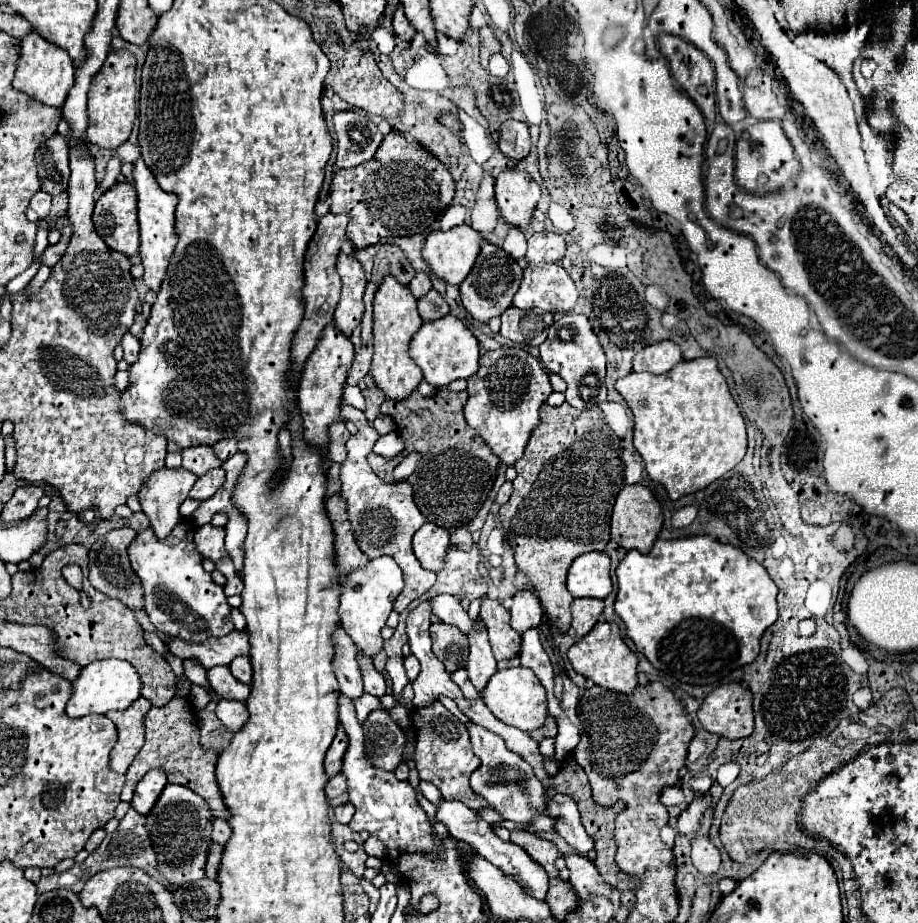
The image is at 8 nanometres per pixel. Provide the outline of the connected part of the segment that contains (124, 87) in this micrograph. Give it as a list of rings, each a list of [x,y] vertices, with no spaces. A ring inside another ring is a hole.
[[[120,49],[112,51],[106,57],[102,69],[94,75],[94,81],[90,83],[88,91],[88,131],[86,131],[86,137],[92,145],[114,151],[130,137],[130,131],[138,114],[135,69],[134,55],[126,49]]]

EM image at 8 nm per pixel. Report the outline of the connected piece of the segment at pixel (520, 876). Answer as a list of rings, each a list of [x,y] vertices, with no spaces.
[[[440,799],[436,803],[436,821],[446,825],[448,833],[454,839],[470,843],[484,859],[488,859],[500,871],[506,871],[506,875],[510,875],[530,897],[534,897],[534,899],[544,899],[546,897],[546,891],[548,891],[546,871],[542,871],[542,867],[538,867],[538,863],[534,863],[534,859],[530,859],[530,855],[526,855],[526,851],[522,851],[522,847],[518,847],[514,843],[504,843],[494,833],[492,825],[486,823],[484,819],[480,819],[472,809],[464,807],[460,801],[454,801],[454,799]]]

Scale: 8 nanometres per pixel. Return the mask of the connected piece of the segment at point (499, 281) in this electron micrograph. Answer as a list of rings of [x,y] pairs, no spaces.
[[[484,243],[480,247],[478,259],[470,275],[460,285],[462,305],[474,319],[486,323],[492,317],[500,317],[512,305],[512,297],[516,295],[520,281],[522,281],[522,267],[504,249],[492,243]]]

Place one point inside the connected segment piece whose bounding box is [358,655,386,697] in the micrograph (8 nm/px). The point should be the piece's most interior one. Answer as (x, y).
(374, 683)

